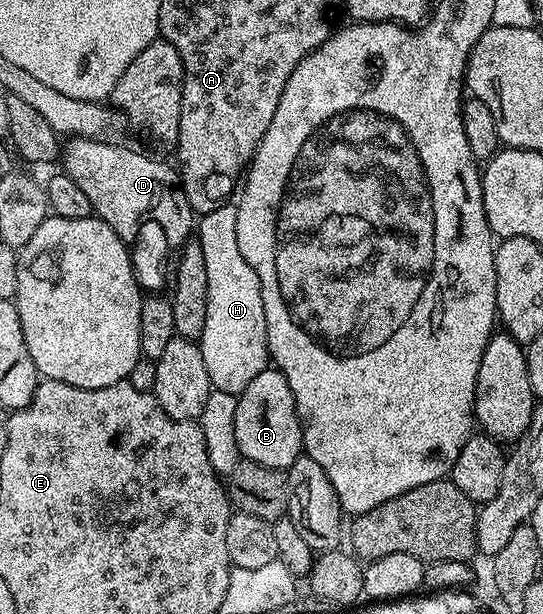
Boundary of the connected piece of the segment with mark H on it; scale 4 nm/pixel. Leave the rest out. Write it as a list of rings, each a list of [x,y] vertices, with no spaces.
[[[228,202],[209,214],[199,216],[197,220],[197,239],[202,252],[205,254],[205,271],[207,277],[209,277],[209,311],[205,314],[205,330],[197,343],[201,350],[201,358],[205,358],[205,370],[209,370],[209,382],[212,388],[225,390],[225,394],[233,394],[238,397],[239,393],[245,390],[245,386],[249,386],[249,382],[253,382],[253,378],[257,378],[257,374],[261,374],[268,368],[269,357],[267,355],[267,331],[265,330],[265,302],[261,298],[261,282],[257,278],[257,270],[253,270],[253,266],[249,266],[249,262],[245,260],[245,254],[241,254],[241,246],[238,245],[236,205]]]

